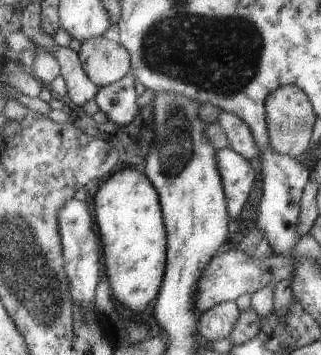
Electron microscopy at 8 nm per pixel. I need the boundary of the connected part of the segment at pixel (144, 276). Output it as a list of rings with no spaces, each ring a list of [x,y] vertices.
[[[128,166],[122,172],[115,170],[111,174],[111,177],[96,191],[94,202],[95,222],[103,246],[103,259],[112,292],[110,298],[114,298],[120,305],[128,308],[128,316],[130,312],[140,314],[150,306],[152,300],[158,299],[167,270],[167,228],[164,223],[160,194],[144,170]]]

